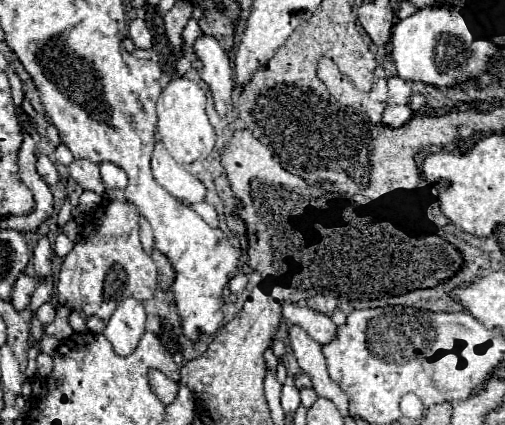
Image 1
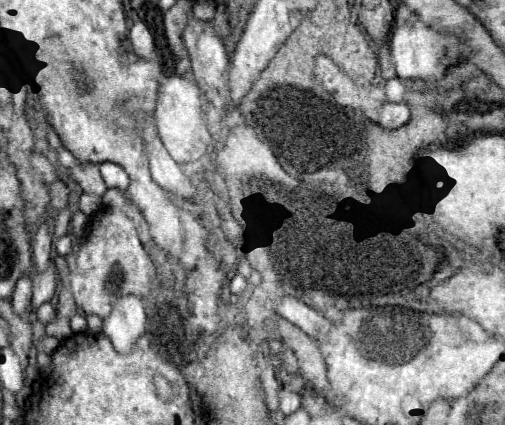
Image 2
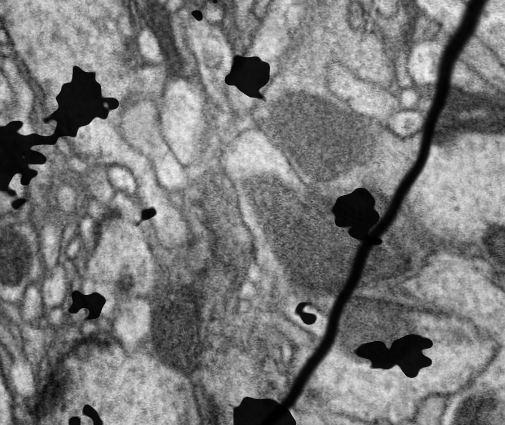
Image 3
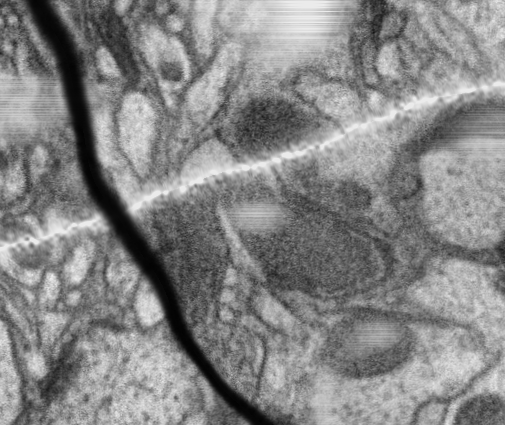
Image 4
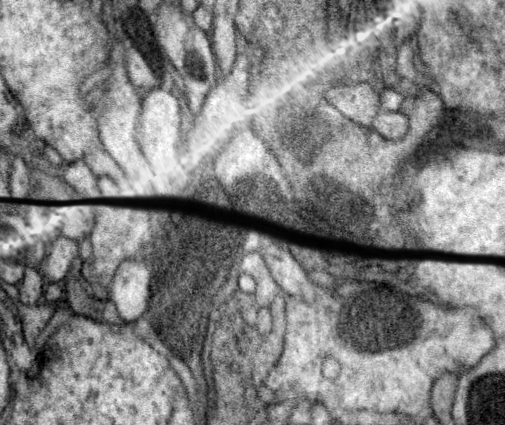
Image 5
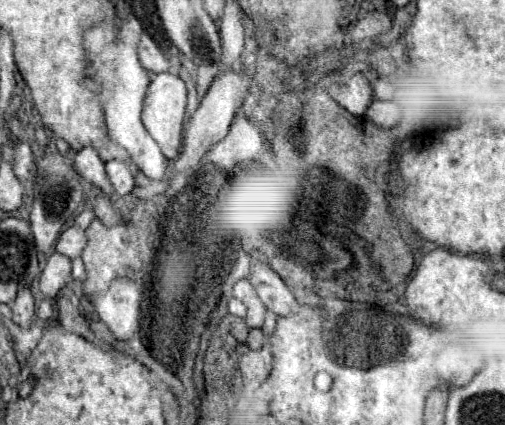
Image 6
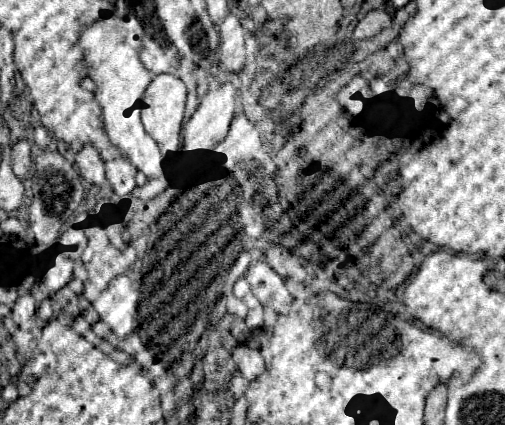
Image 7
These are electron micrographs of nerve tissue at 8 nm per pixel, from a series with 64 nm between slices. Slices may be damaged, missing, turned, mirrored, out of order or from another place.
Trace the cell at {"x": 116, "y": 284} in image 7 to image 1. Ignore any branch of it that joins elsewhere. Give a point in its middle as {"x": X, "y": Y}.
{"x": 124, "y": 329}

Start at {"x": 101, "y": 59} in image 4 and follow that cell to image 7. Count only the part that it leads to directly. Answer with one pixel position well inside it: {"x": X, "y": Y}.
{"x": 159, "y": 60}

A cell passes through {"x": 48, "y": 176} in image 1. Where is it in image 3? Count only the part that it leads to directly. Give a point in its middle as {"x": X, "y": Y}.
{"x": 43, "y": 173}

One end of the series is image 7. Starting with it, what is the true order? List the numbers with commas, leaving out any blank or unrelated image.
7, 6, 5, 4, 3, 2, 1

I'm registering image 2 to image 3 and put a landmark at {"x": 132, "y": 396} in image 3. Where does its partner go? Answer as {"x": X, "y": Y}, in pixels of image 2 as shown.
{"x": 122, "y": 391}

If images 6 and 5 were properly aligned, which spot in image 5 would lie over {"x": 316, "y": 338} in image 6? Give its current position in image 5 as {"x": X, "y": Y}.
{"x": 324, "y": 320}

